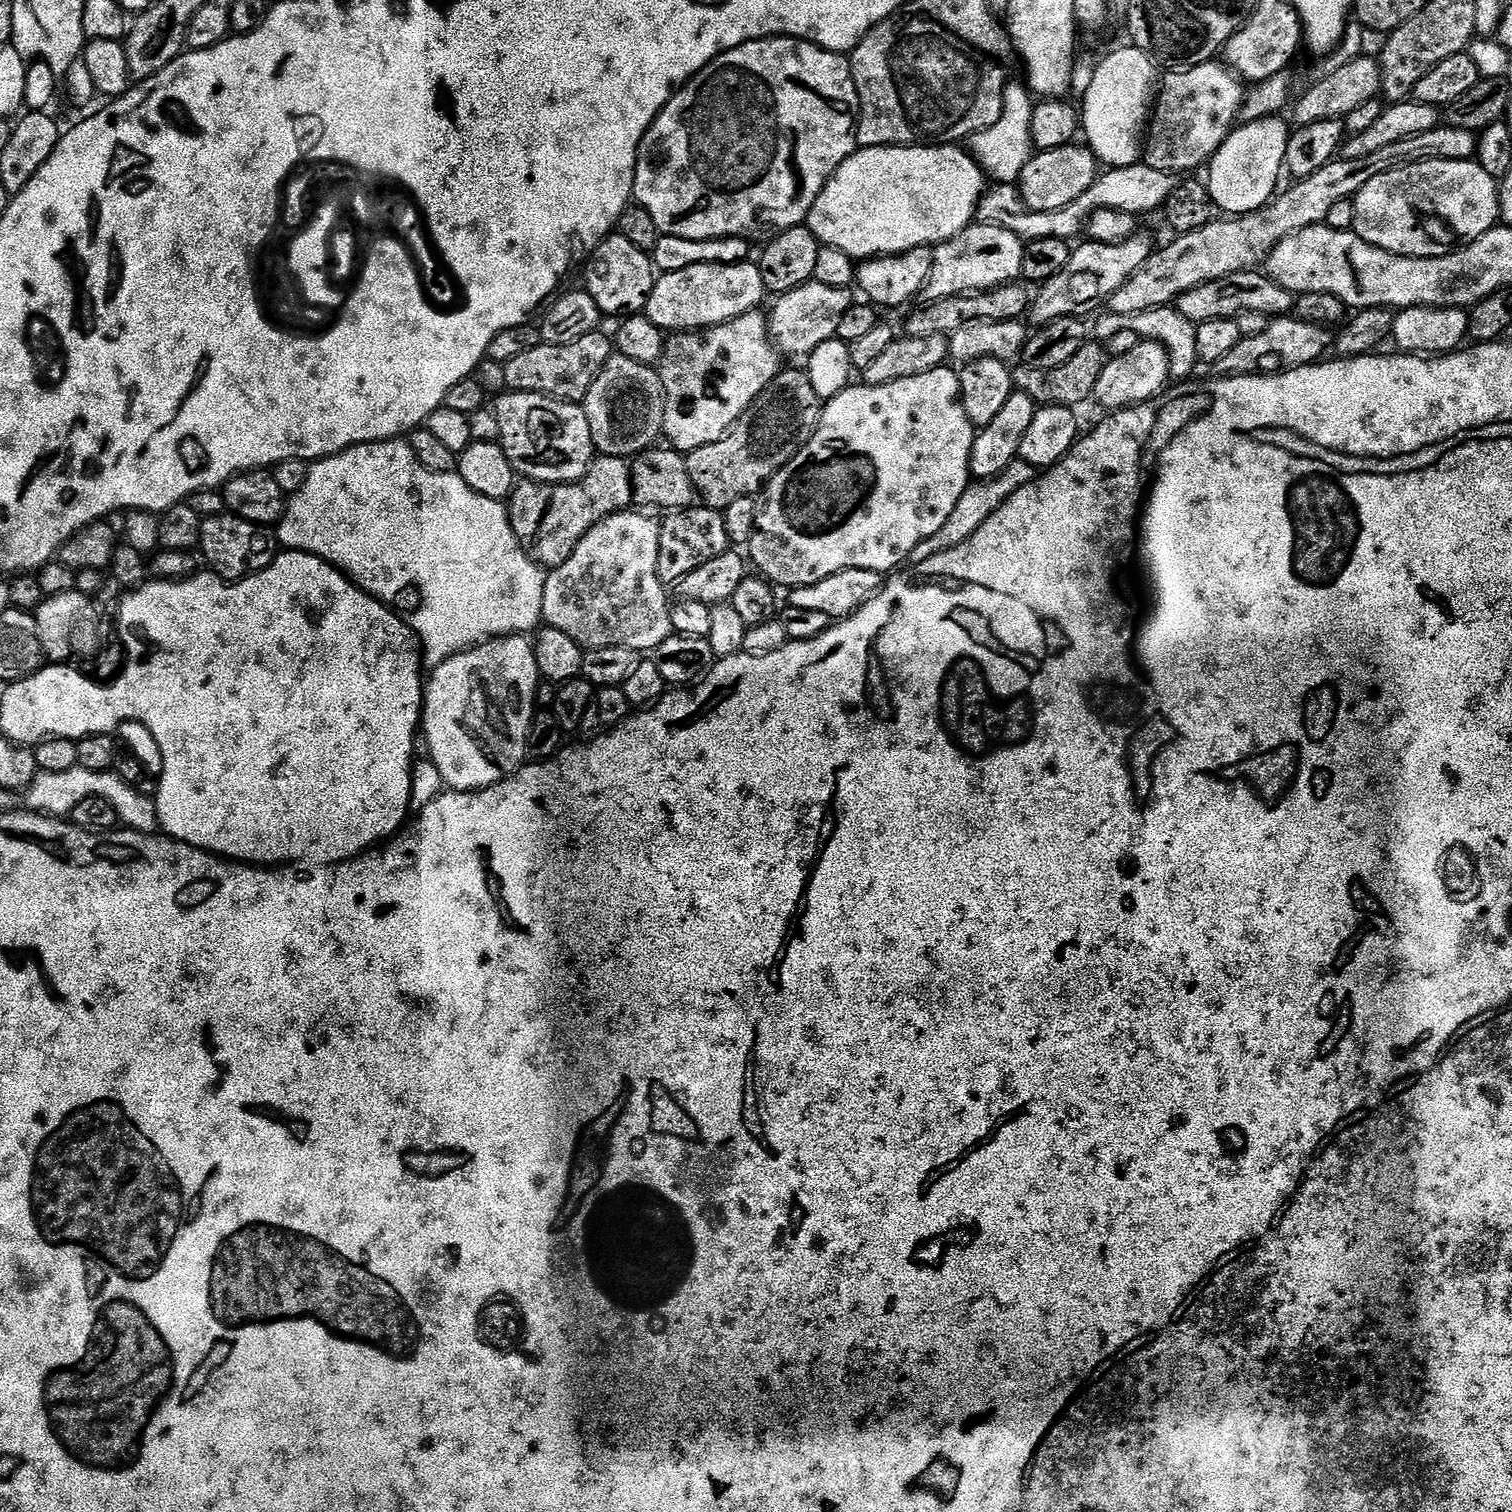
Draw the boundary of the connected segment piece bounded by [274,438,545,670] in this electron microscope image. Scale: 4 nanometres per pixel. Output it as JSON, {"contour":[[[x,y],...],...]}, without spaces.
{"contour":[[[404,438],[359,444],[342,450],[337,456],[327,456],[324,460],[315,461],[309,467],[306,486],[302,486],[302,490],[298,490],[293,496],[287,497],[287,508],[279,520],[274,535],[285,549],[293,552],[309,552],[322,558],[327,564],[332,564],[364,592],[369,592],[374,599],[380,600],[398,613],[412,627],[413,634],[420,641],[422,664],[428,670],[442,666],[442,662],[454,658],[454,654],[464,652],[467,648],[474,648],[486,640],[494,640],[497,636],[531,633],[542,620],[545,573],[540,565],[534,563],[522,550],[512,529],[507,507],[501,501],[491,500],[470,490],[470,486],[466,486],[466,482],[456,472],[426,470],[422,462],[418,462],[414,450]]]}

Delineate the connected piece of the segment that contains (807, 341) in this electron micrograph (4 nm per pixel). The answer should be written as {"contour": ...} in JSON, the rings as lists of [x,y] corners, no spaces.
{"contour":[[[815,282],[803,284],[789,292],[779,293],[775,297],[776,305],[773,306],[768,316],[768,331],[772,343],[785,357],[806,358],[814,350],[818,350],[822,342],[835,337],[838,322],[842,322],[842,314],[846,314],[848,307],[854,303],[852,294],[846,288],[822,286]]]}

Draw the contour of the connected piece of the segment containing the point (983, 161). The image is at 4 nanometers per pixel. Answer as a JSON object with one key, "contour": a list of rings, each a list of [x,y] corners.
{"contour":[[[1009,82],[1004,85],[1002,118],[986,130],[976,132],[970,137],[970,155],[985,177],[997,180],[1000,184],[1015,185],[1022,170],[1032,161],[1034,145],[1032,143],[1032,110],[1033,97],[1023,83]]]}

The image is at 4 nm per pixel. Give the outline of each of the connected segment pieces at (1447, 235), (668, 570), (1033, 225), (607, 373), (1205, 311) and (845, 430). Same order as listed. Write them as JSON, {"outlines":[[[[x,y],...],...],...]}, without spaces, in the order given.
{"outlines":[[[[1475,159],[1464,161],[1436,161],[1418,162],[1414,166],[1402,166],[1390,170],[1386,174],[1378,174],[1378,178],[1370,178],[1370,182],[1366,182],[1366,186],[1362,186],[1362,190],[1354,198],[1356,206],[1356,222],[1354,231],[1356,235],[1363,238],[1368,244],[1378,246],[1387,252],[1393,252],[1399,256],[1444,256],[1448,252],[1455,252],[1458,247],[1456,236],[1460,242],[1471,242],[1478,239],[1482,234],[1486,234],[1492,228],[1497,227],[1500,220],[1500,194],[1498,191],[1498,181],[1493,176],[1486,174],[1486,170],[1482,170],[1482,166],[1476,163]]],[[[693,506],[667,513],[663,519],[659,521],[658,578],[666,586],[676,585],[686,574],[710,562],[710,558],[718,558],[718,554],[729,551],[730,541],[721,509]]],[[[1143,162],[1124,168],[1113,168],[1106,173],[1108,174],[1097,175],[1094,186],[1090,186],[1090,190],[1082,194],[1082,198],[1070,202],[1070,206],[1057,212],[1029,212],[1023,200],[1013,199],[1013,204],[1008,208],[1007,223],[1012,226],[1024,224],[1018,228],[1018,235],[1025,242],[1038,239],[1060,239],[1072,242],[1076,235],[1081,235],[1092,213],[1108,208],[1140,216],[1143,215],[1142,212],[1152,212],[1155,208],[1160,210],[1165,207],[1178,185],[1177,177],[1173,173],[1154,170]]],[[[613,354],[606,366],[602,366],[598,378],[594,378],[594,386],[590,386],[582,402],[590,422],[593,449],[601,456],[635,458],[652,448],[664,431],[667,401],[659,371],[653,365]]],[[[1253,270],[1232,272],[1226,278],[1194,286],[1194,290],[1186,290],[1186,294],[1174,301],[1174,307],[1195,325],[1214,322],[1215,319],[1235,320],[1237,316],[1247,312],[1260,312],[1269,318],[1279,318],[1293,311],[1294,296],[1282,286],[1278,286],[1278,282],[1274,282],[1263,271]]],[[[948,366],[889,384],[860,382],[843,388],[823,405],[810,442],[766,485],[757,531],[746,546],[751,567],[769,584],[784,590],[822,582],[838,570],[861,568],[888,574],[899,569],[918,542],[942,530],[958,498],[968,489],[976,433],[960,401],[960,377]]]]}

